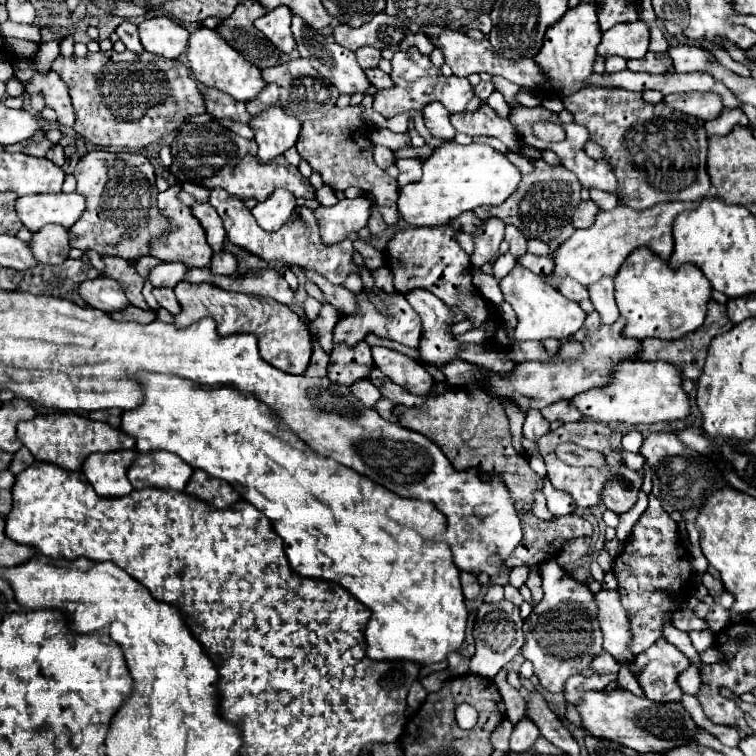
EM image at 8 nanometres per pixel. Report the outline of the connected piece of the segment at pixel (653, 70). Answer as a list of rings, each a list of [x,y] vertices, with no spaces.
[[[648,52],[644,58],[640,60],[628,60],[628,68],[632,72],[648,72],[648,74],[664,74],[668,72],[668,68],[672,66],[670,62],[670,54],[666,52]]]

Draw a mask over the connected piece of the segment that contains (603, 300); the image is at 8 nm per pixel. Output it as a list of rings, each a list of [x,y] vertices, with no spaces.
[[[602,278],[602,282],[588,286],[588,290],[590,290],[590,300],[594,308],[602,316],[602,322],[612,324],[620,316],[614,300],[614,278]]]

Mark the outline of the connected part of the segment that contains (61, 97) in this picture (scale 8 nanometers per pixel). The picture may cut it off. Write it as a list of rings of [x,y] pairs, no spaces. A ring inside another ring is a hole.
[[[56,72],[48,74],[36,74],[28,84],[26,84],[26,94],[42,94],[46,106],[56,110],[58,122],[62,126],[72,126],[74,124],[74,108],[68,96],[68,86],[62,82],[62,78]]]

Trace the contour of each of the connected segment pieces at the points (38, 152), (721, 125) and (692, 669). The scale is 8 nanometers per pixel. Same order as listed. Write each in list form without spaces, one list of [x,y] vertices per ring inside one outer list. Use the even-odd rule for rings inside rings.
[[[42,130],[30,140],[30,142],[20,142],[14,146],[4,146],[6,152],[22,152],[22,154],[32,154],[32,156],[44,156],[52,148],[52,142],[44,136]]]
[[[738,108],[736,110],[722,110],[722,114],[718,118],[714,118],[714,120],[708,120],[704,124],[704,128],[706,128],[708,136],[712,136],[712,134],[728,134],[736,124],[748,126],[746,114],[742,110],[738,110]]]
[[[688,666],[680,676],[678,676],[678,686],[682,688],[684,694],[696,694],[700,690],[700,670],[696,666]]]

